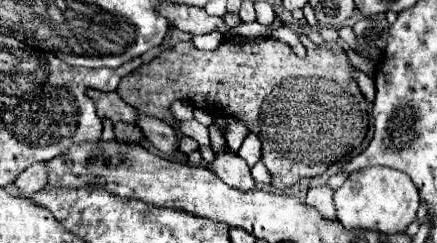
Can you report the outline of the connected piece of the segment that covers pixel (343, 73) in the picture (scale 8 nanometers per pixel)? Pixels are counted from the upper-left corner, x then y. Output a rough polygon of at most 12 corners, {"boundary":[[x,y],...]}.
{"boundary":[[275,38],[163,50],[117,94],[173,124],[189,100],[263,142],[271,184],[367,136],[347,52]]}

